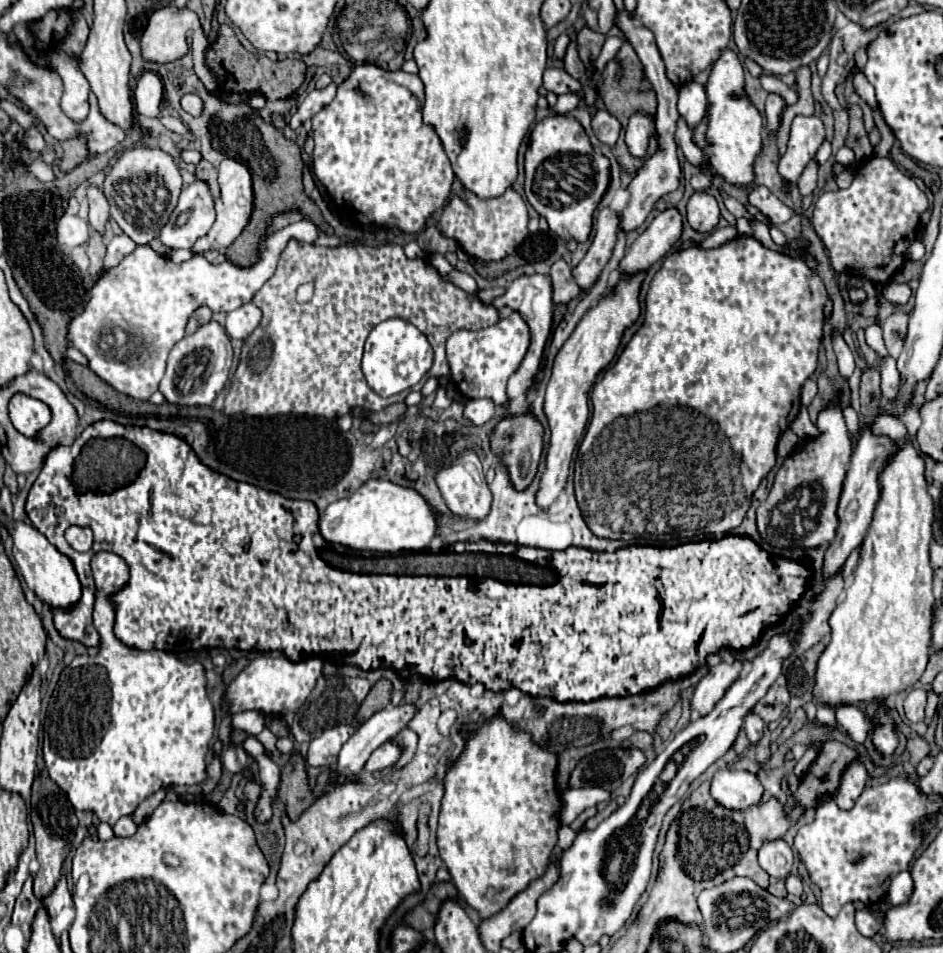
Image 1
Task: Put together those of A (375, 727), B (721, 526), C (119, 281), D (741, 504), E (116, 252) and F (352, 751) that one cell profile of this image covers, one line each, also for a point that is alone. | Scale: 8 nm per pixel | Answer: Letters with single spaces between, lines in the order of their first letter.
A F
B D
C
E

